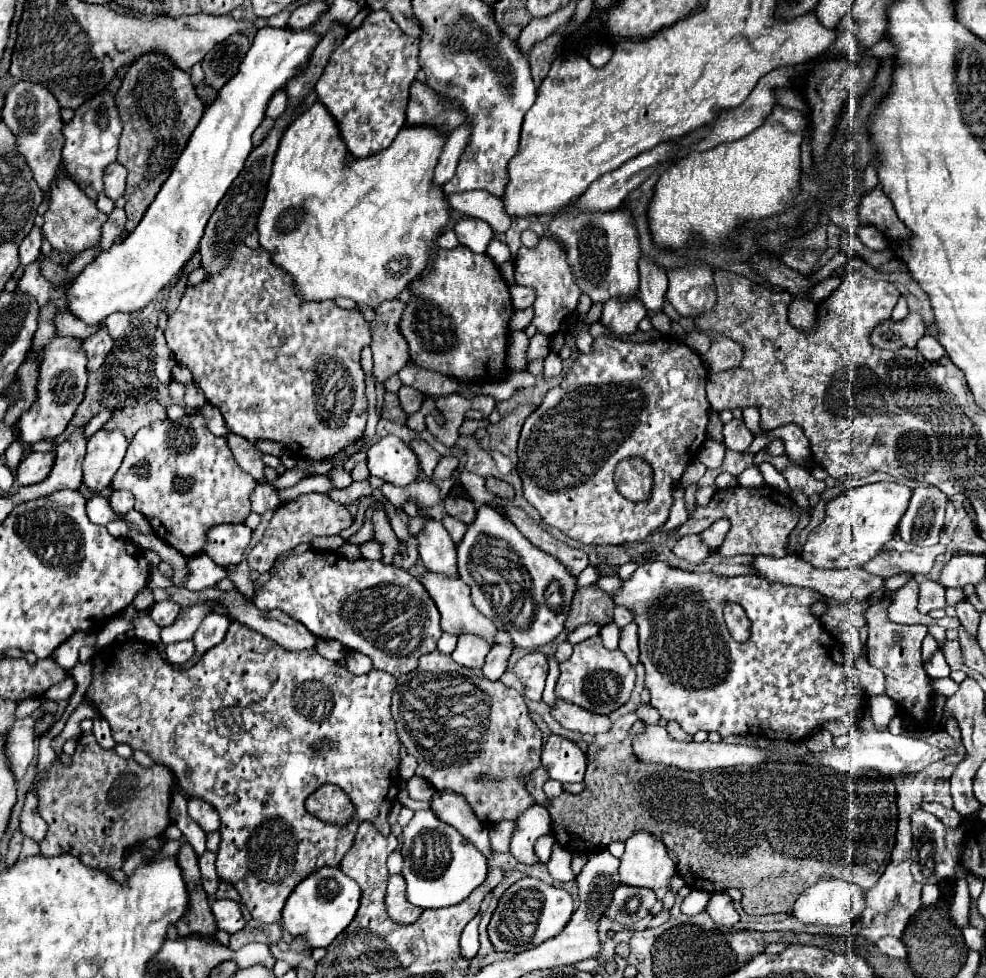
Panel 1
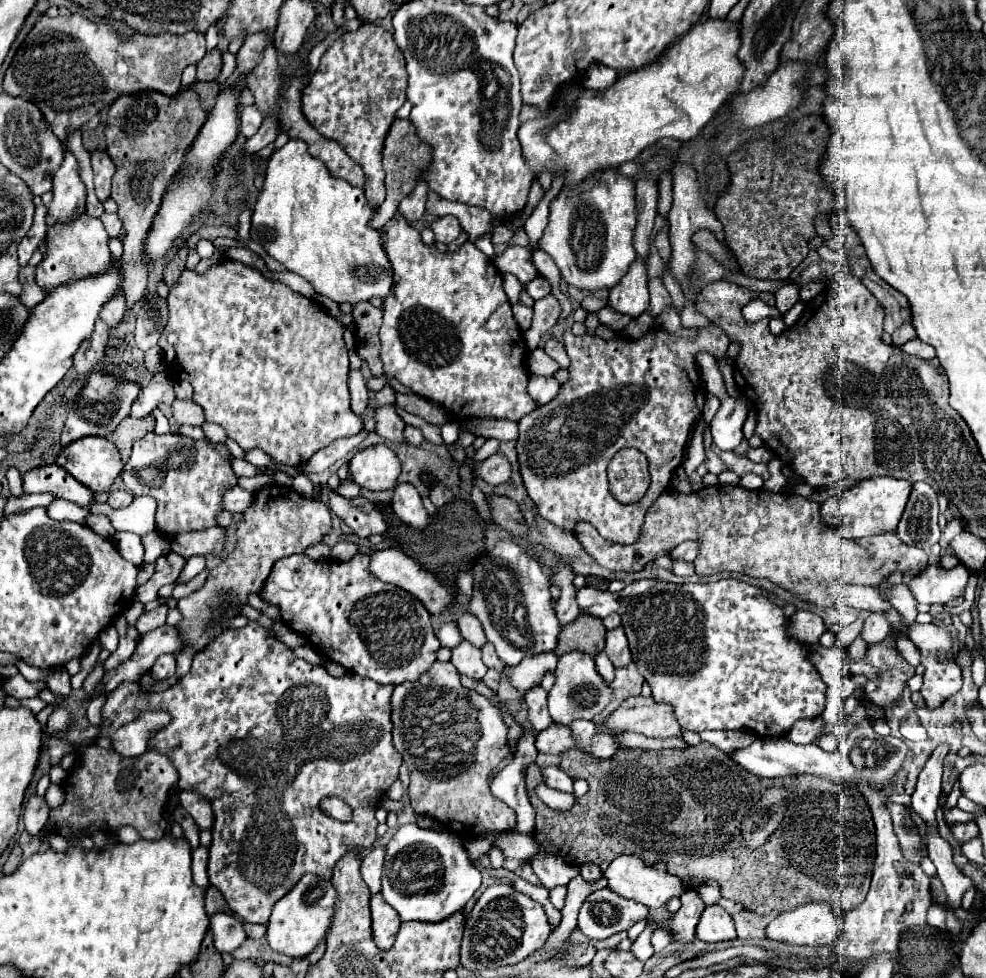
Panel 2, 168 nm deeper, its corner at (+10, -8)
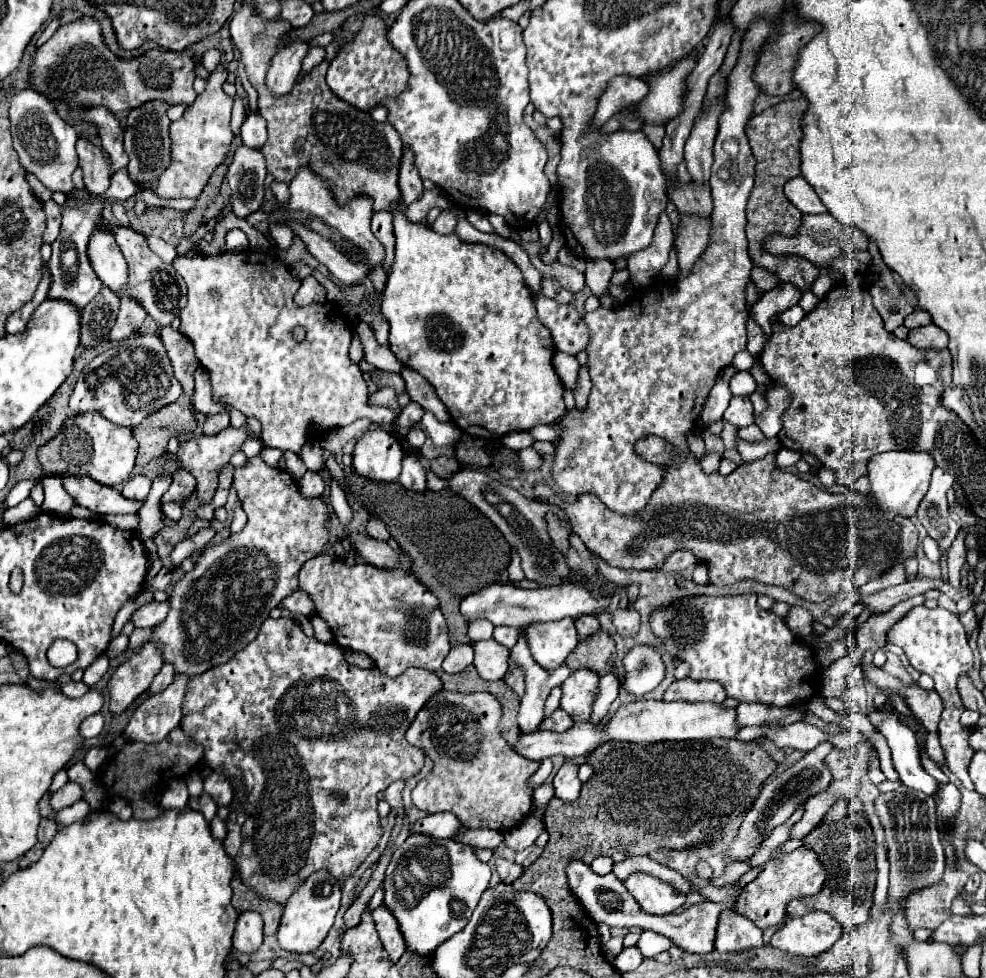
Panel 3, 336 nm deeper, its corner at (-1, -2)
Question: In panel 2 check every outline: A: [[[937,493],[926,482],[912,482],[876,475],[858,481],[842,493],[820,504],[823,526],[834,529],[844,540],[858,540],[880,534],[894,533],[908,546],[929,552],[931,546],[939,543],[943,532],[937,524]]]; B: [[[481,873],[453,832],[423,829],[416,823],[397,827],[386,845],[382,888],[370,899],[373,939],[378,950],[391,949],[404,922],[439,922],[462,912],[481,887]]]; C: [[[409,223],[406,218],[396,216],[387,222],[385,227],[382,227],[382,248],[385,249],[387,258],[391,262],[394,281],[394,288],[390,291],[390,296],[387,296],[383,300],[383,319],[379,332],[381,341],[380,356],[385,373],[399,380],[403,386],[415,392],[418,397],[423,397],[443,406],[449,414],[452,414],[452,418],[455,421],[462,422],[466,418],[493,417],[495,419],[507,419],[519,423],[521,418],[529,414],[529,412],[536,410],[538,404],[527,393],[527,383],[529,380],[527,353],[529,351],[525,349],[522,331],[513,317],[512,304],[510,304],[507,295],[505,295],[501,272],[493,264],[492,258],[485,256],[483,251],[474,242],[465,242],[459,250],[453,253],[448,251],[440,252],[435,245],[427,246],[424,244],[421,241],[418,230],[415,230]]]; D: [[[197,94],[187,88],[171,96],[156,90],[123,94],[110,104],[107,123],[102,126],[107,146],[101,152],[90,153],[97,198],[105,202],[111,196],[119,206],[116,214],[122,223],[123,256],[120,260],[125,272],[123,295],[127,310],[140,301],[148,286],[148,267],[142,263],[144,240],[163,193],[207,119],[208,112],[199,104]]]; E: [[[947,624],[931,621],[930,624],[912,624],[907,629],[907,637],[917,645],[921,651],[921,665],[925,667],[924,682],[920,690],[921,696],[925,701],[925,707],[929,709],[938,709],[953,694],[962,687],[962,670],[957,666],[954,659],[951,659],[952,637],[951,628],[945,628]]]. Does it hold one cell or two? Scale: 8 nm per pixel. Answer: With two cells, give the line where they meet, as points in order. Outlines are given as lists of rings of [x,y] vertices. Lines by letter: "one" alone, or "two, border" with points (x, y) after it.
A: two, border (912, 484), (904, 508), (895, 531)
B: two, border (380, 892), (381, 896), (396, 911), (401, 923)
C: one
D: two, border (103, 149), (108, 153), (115, 167), (111, 178), (110, 195)
E: one

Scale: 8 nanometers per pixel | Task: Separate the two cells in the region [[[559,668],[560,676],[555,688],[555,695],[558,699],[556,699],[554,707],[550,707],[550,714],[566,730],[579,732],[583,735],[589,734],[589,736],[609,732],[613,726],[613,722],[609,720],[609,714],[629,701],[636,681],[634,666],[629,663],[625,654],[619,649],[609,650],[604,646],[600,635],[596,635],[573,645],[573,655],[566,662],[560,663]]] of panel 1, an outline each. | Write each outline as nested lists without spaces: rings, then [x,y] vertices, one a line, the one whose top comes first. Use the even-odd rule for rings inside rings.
[[[600,635],[573,645],[573,655],[560,663],[555,695],[559,700],[575,704],[595,714],[609,715],[629,701],[636,681],[634,666],[619,649],[609,650]]]
[[[556,699],[554,707],[550,707],[550,714],[566,730],[579,732],[583,735],[603,734],[609,732],[613,726],[613,722],[609,720],[609,715],[595,714],[581,706],[559,699]]]

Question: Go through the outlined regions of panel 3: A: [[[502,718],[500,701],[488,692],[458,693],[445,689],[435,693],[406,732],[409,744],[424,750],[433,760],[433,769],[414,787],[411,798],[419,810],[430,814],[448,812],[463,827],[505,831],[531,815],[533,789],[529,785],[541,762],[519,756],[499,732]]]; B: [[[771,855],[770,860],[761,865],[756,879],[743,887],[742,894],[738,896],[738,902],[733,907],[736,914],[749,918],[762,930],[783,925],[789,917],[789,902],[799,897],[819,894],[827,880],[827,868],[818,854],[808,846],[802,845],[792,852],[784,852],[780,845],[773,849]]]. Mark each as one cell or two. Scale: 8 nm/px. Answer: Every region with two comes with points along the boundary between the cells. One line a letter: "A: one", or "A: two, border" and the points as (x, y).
A: one
B: one

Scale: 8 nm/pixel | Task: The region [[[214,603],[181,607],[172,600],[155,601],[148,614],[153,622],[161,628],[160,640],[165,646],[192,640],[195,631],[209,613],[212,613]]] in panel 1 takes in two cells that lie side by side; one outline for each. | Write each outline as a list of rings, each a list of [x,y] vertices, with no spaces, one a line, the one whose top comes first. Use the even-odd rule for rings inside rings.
[[[165,599],[164,601],[155,601],[151,609],[148,610],[148,614],[153,619],[153,622],[162,629],[175,622],[180,610],[181,606],[179,604]]]
[[[207,602],[200,605],[181,607],[175,622],[161,629],[161,642],[165,644],[165,646],[169,646],[175,644],[175,642],[192,640],[202,620],[206,618],[209,613],[212,613],[212,607],[214,605],[214,603]]]

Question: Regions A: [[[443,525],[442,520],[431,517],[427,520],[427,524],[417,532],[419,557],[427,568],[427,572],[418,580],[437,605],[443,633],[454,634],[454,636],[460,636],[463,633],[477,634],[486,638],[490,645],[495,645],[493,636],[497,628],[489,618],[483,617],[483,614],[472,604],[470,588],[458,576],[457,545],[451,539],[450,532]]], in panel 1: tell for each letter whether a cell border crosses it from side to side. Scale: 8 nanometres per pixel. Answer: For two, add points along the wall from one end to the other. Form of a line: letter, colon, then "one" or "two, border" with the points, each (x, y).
A: two, border (427, 571), (442, 573), (457, 575)

